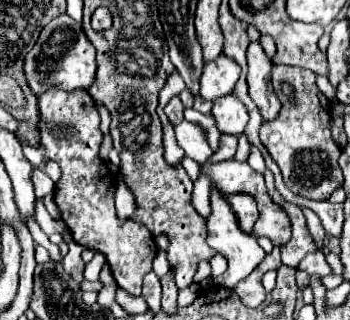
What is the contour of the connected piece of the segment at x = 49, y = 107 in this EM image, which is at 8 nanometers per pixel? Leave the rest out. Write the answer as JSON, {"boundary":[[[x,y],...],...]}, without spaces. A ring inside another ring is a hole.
{"boundary":[[[50,89],[40,97],[40,115],[40,143],[52,160],[48,159],[39,169],[56,184],[54,201],[60,209],[62,221],[68,225],[76,243],[106,257],[114,281],[122,289],[126,289],[130,295],[140,295],[142,277],[152,271],[152,259],[156,257],[158,245],[144,225],[132,219],[120,219],[116,215],[116,183],[112,183],[110,169],[98,157],[102,131],[94,99],[82,89],[72,93]]]}

